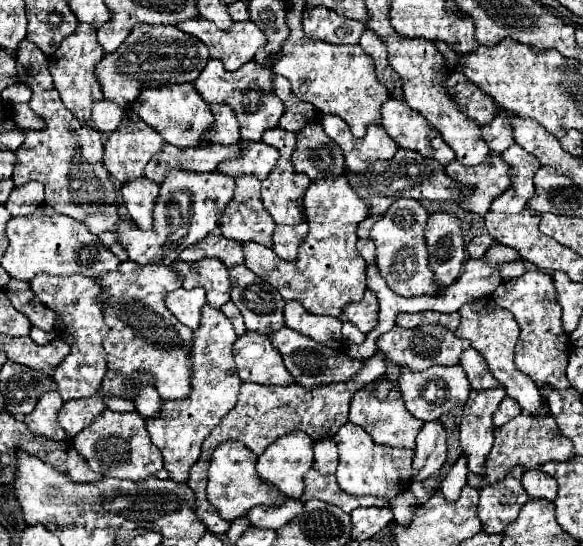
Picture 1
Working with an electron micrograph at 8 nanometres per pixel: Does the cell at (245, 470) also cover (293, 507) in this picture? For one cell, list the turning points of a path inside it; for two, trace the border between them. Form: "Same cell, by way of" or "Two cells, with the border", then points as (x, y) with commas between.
Two cells, with the border (245, 516), (251, 510), (251, 507), (283, 506), (284, 502), (286, 502), (286, 498)

